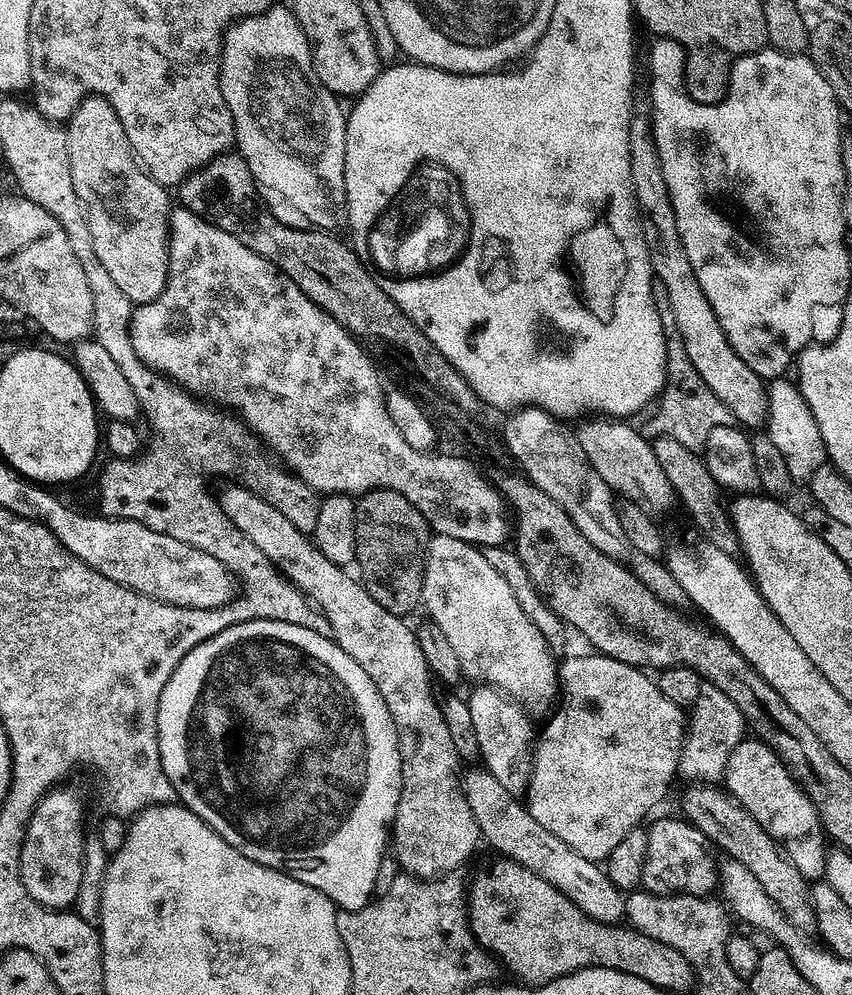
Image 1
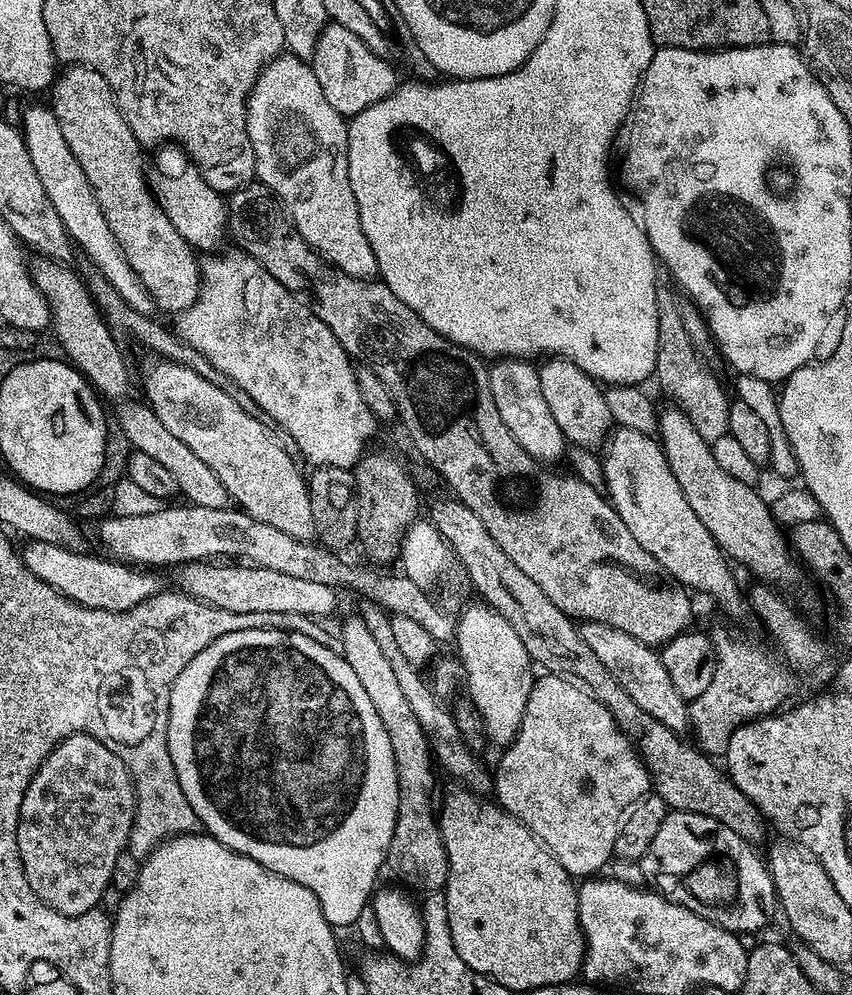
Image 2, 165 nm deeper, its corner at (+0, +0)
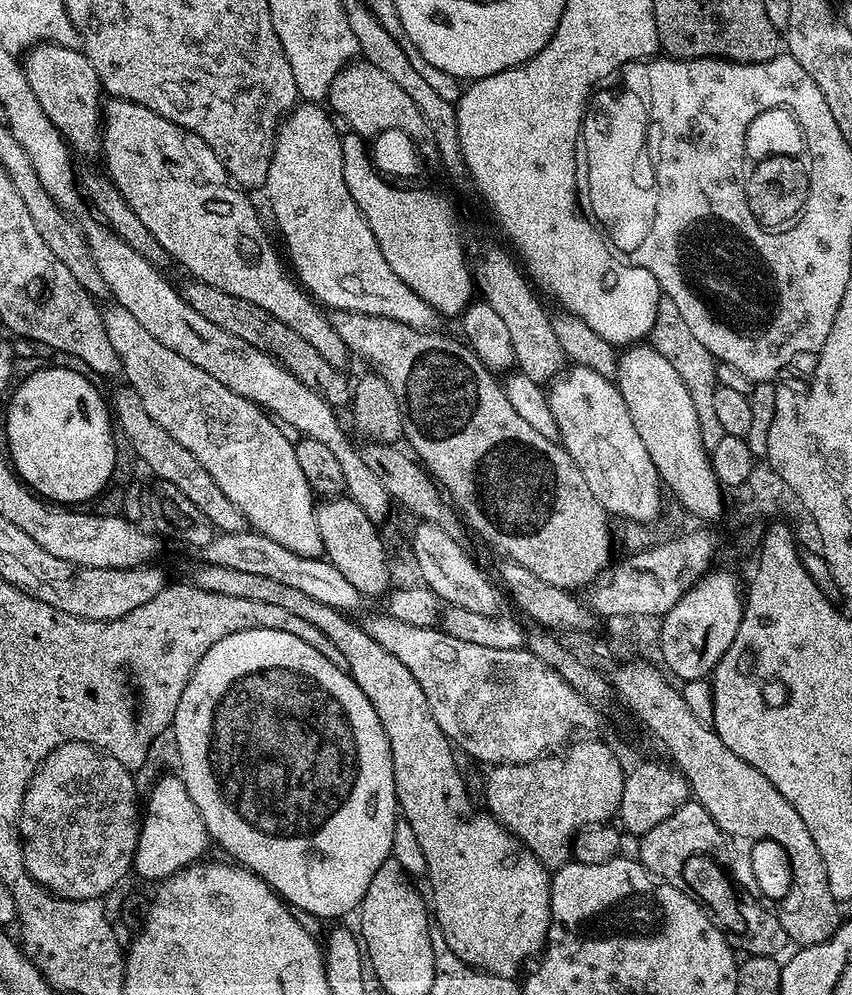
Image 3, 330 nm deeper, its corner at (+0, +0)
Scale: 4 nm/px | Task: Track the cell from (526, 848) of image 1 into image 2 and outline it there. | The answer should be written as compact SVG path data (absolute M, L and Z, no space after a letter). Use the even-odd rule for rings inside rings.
M363 597L358 600L359 619L366 622L367 629L374 636L374 642L378 643L378 650L385 655L390 662L390 668L394 671L394 676L398 681L398 686L402 689L402 694L406 700L410 702L410 710L418 719L419 725L422 726L424 736L429 740L432 747L433 755L437 763L456 779L460 780L465 789L474 792L479 796L487 795L494 786L494 780L491 773L486 772L485 768L480 764L480 758L465 746L465 742L460 738L458 728L456 726L453 713L440 706L435 691L428 685L426 686L423 678L417 673L417 665L410 662L406 654L399 649L398 642L395 641L394 630L392 626L391 615L384 610L376 600ZM488 791L488 793L486 793Z

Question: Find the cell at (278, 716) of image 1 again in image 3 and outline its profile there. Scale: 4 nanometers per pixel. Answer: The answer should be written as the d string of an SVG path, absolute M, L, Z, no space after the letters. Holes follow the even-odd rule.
M242 630L238 634L230 634L222 638L222 642L214 642L214 646L202 654L202 662L198 662L190 682L186 682L186 690L182 690L170 732L176 735L176 752L180 755L178 775L186 786L186 794L190 794L194 806L198 806L198 814L202 814L209 837L215 843L217 840L232 855L229 857L235 863L261 876L281 900L301 913L344 916L359 909L366 890L370 890L370 878L374 878L374 874L378 874L378 866L393 855L392 839L396 836L398 805L390 742L382 722L378 722L378 714L374 714L374 706L348 672L338 670L338 666L334 666L330 658L318 654L310 642L302 642L302 638L294 638L294 634L286 634L282 630Z

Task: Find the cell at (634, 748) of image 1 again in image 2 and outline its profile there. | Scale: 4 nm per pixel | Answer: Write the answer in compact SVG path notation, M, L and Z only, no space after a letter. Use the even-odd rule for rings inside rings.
M544 674L533 683L520 729L494 769L494 795L501 808L521 820L574 878L592 878L614 856L620 821L649 791L650 781L637 749L620 733L621 725L587 688L560 674Z

